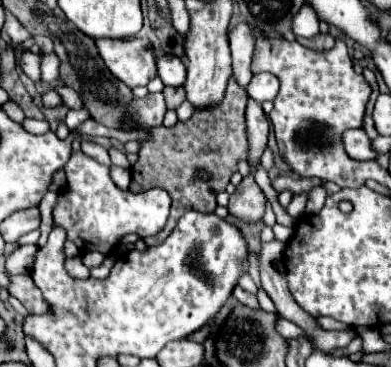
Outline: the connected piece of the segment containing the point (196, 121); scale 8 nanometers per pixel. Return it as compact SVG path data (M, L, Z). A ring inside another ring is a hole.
M235 77L227 83L225 97L219 105L211 109L199 109L185 123L177 123L173 127L159 125L155 129L143 129L131 123L135 131L147 131L149 137L139 141L139 159L133 165L131 187L135 193L147 191L151 187L165 189L171 199L171 215L163 231L147 237L147 245L159 245L175 227L177 219L189 211L213 211L217 207L217 193L225 191L231 175L237 171L237 161L247 157L247 137L245 137L245 105L247 91L241 87Z

